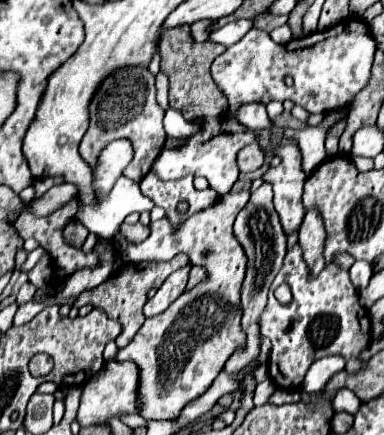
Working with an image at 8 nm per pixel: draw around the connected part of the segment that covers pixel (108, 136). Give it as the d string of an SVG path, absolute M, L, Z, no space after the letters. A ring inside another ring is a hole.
M132 67L114 73L100 85L98 93L90 103L90 127L80 143L82 159L94 167L96 157L106 143L110 143L112 139L128 137L134 143L134 159L126 167L124 175L140 183L142 177L150 171L154 159L158 157L166 141L166 133L162 129L162 113L164 111L156 103L154 75L150 75L148 69Z

